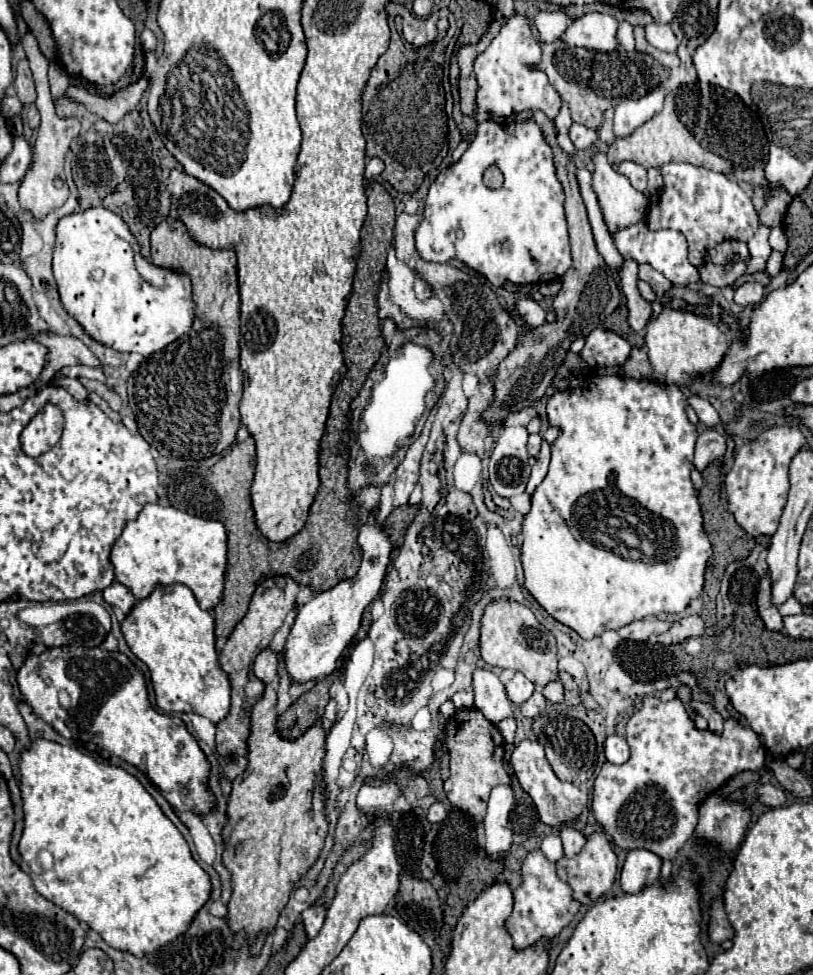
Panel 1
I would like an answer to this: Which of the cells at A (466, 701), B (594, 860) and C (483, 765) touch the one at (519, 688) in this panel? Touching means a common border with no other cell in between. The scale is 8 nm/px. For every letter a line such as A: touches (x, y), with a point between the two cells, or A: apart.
A: apart
B: apart
C: apart

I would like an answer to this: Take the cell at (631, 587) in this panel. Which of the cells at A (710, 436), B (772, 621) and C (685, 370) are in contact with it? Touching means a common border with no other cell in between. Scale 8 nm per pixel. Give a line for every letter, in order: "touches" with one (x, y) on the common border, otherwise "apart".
A: touches (693, 451)
B: apart
C: touches (665, 384)

